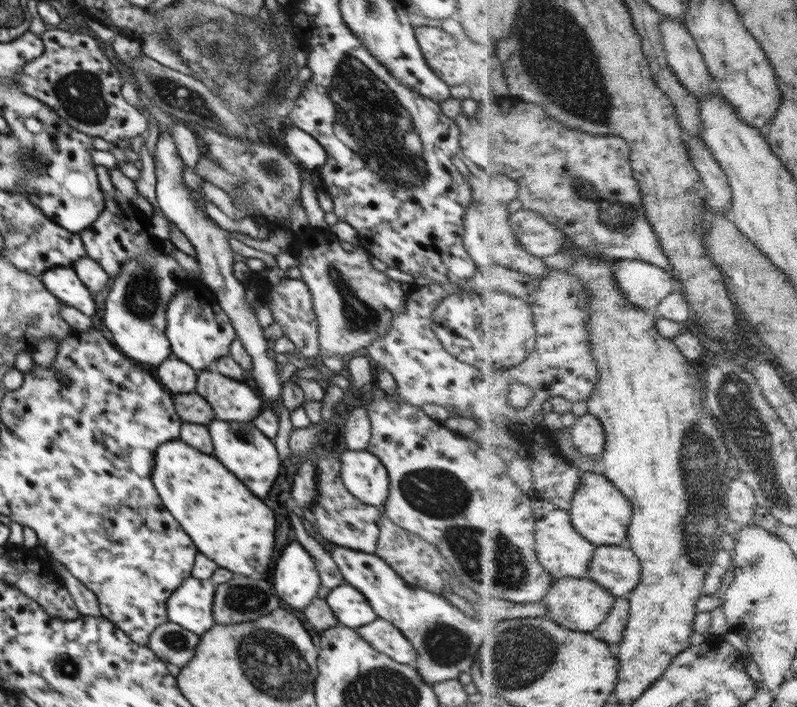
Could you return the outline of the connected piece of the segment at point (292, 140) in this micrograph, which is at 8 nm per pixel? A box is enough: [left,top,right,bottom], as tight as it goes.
[279,126,327,171]

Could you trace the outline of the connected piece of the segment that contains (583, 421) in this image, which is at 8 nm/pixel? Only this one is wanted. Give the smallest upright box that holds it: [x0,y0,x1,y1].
[570,411,607,457]

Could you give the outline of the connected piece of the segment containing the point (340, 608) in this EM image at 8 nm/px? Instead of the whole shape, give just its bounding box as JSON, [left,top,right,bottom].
[324,582,378,629]

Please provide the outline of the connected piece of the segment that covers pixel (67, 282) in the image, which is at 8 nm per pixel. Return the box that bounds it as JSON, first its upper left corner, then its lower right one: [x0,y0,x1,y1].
[42,266,96,316]

